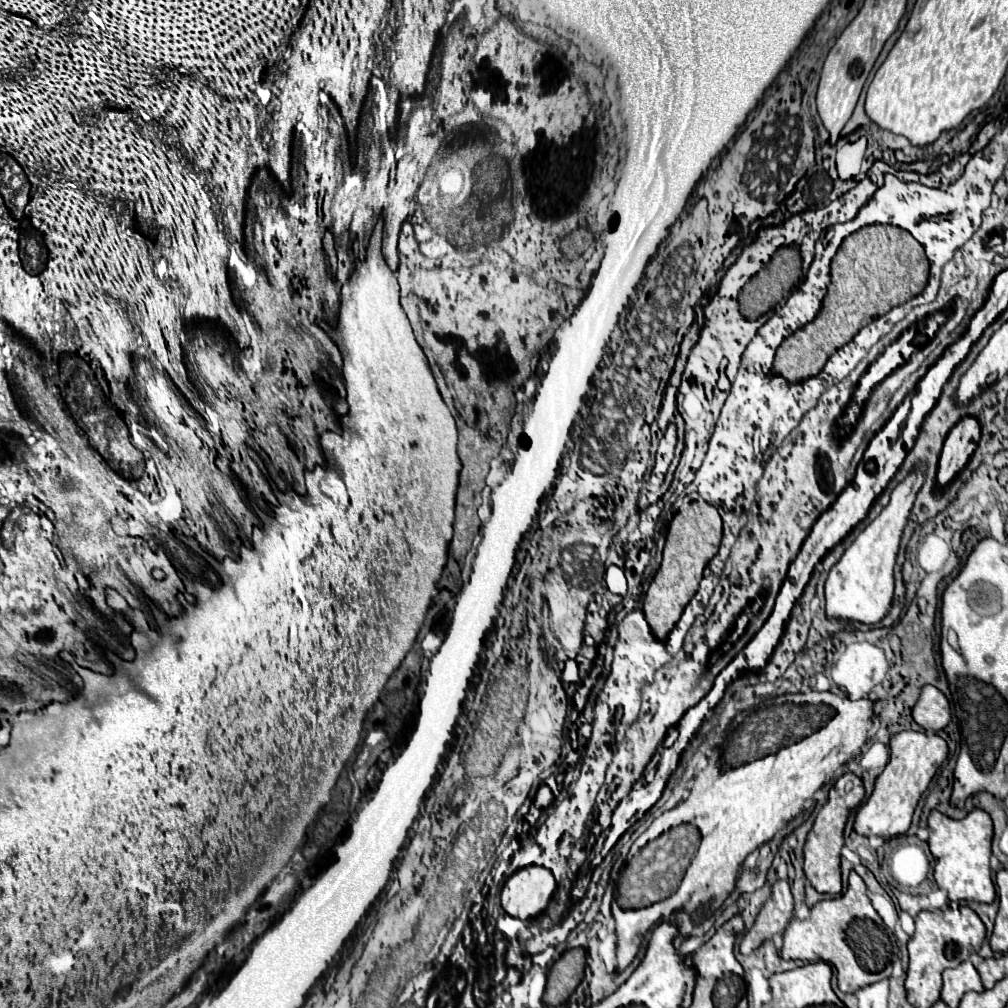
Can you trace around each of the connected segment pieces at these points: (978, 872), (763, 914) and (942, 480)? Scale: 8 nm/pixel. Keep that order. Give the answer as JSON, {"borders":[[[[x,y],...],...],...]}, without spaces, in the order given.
{"borders":[[[[974,808],[966,818],[952,820],[938,810],[932,810],[928,816],[928,846],[932,856],[936,858],[934,880],[936,884],[948,892],[948,898],[958,900],[976,900],[990,904],[996,898],[995,885],[990,874],[990,846],[992,846],[992,820],[990,816]]],[[[776,880],[772,886],[770,898],[764,902],[760,914],[756,916],[754,926],[744,934],[740,942],[740,952],[750,954],[764,940],[772,938],[776,932],[784,932],[792,918],[792,894],[790,884],[786,880]]],[[[964,416],[948,434],[942,454],[940,454],[940,464],[938,464],[938,488],[942,490],[948,486],[952,478],[968,464],[970,456],[976,450],[976,444],[980,440],[982,426],[976,416]]]]}

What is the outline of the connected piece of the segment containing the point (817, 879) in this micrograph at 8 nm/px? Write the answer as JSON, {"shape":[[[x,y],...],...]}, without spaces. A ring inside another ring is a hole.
{"shape":[[[854,774],[842,776],[828,794],[828,802],[822,806],[818,812],[812,830],[808,832],[806,844],[804,844],[804,874],[810,880],[810,884],[820,892],[820,894],[840,894],[842,890],[842,878],[840,878],[840,850],[844,846],[844,826],[850,814],[850,804],[846,800],[848,792],[854,792],[854,810],[864,798],[864,786],[862,780]]]}

